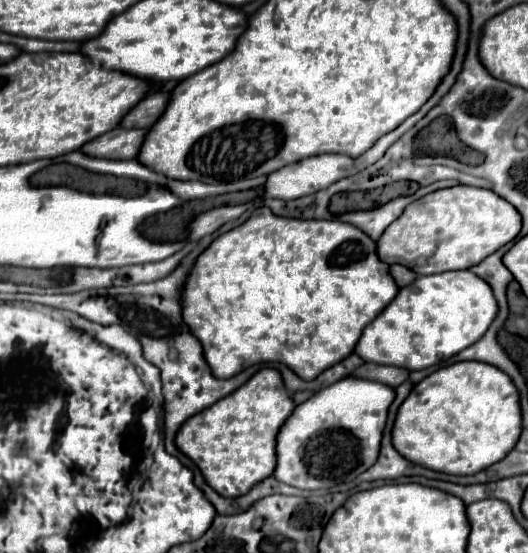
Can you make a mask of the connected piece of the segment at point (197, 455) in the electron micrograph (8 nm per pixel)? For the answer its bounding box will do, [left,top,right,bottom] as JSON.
[176,367,296,497]

